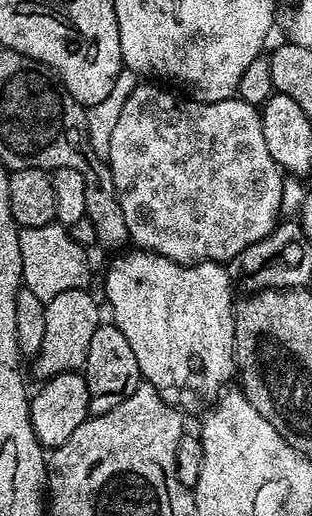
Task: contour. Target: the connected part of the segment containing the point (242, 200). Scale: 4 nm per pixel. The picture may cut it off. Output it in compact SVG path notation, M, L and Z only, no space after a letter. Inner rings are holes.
M139 83L135 90L125 99L125 107L121 107L121 115L113 130L113 136L109 139L109 155L106 162L111 166L113 183L117 187L117 195L121 203L121 212L125 215L125 227L127 236L138 248L161 255L170 261L176 261L182 265L199 265L202 261L218 261L226 263L231 261L245 247L265 239L272 233L281 217L283 208L283 183L284 170L269 155L269 146L265 144L265 131L261 127L262 112L256 106L245 103L238 95L224 101L197 101L190 96L178 97L175 93L166 93L159 83Z

